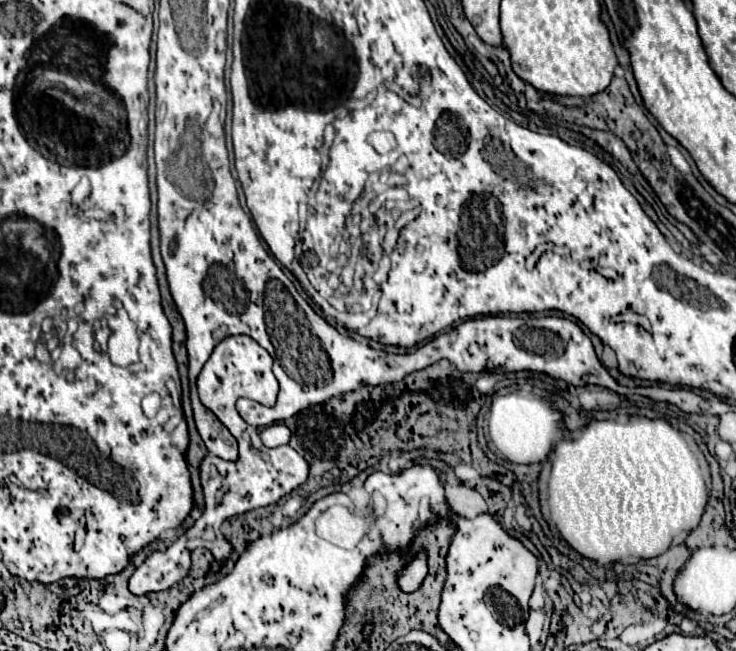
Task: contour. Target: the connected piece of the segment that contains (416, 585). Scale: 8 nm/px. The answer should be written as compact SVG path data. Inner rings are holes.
M419 550L399 572L397 572L397 586L401 592L411 594L423 586L427 578L427 552Z

